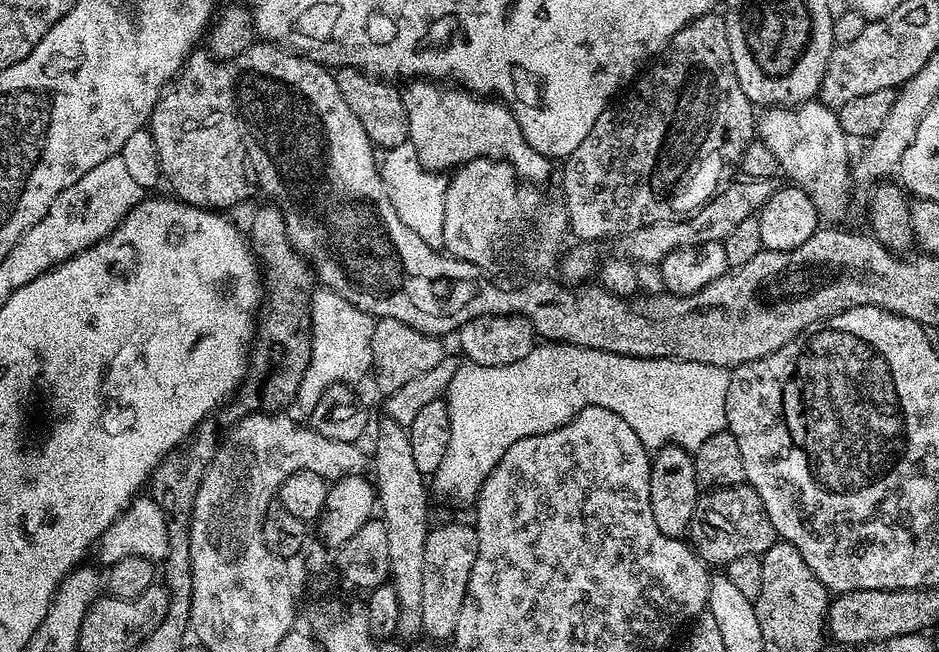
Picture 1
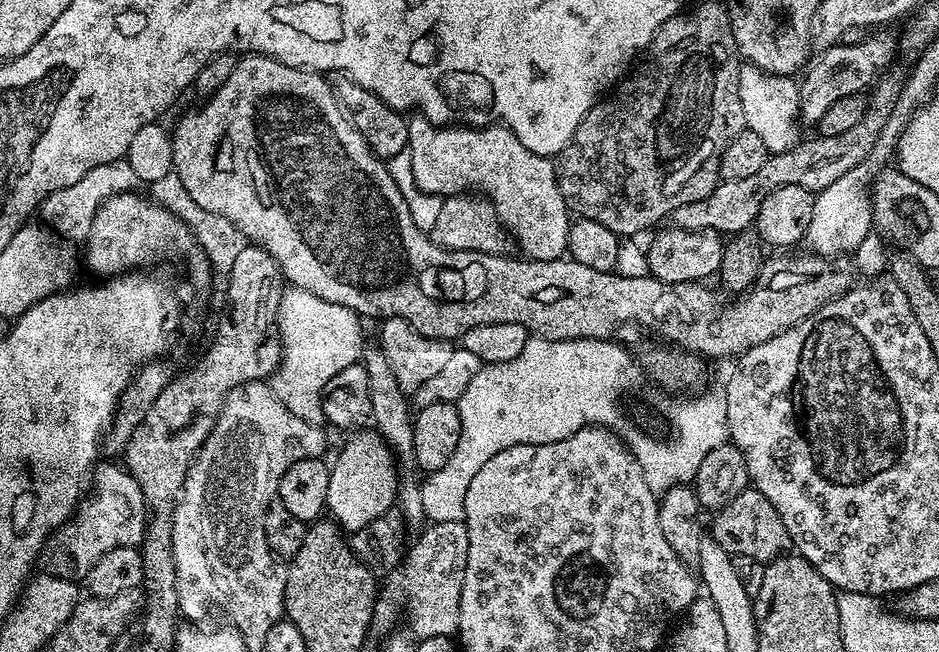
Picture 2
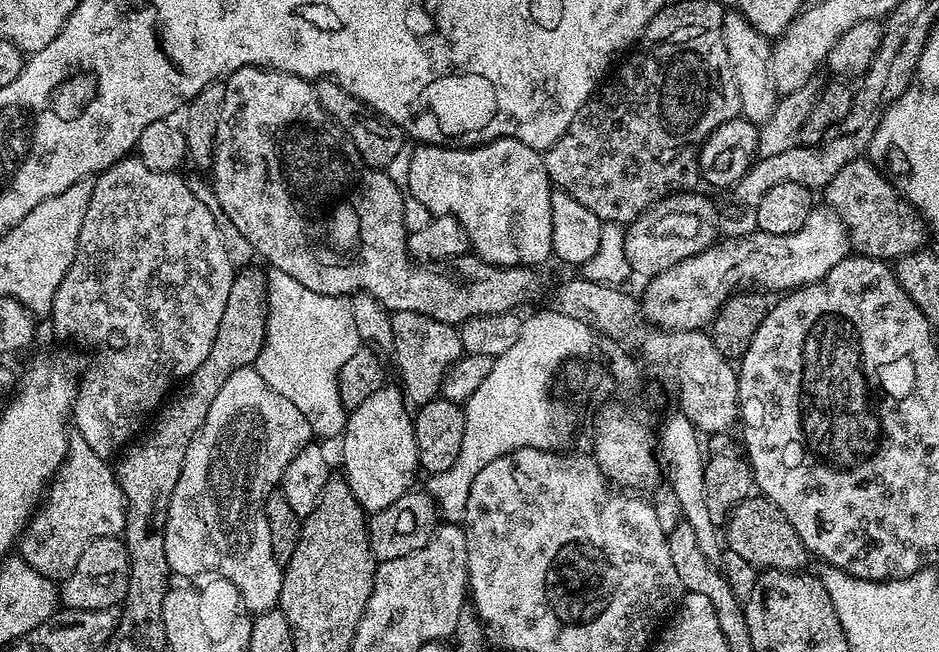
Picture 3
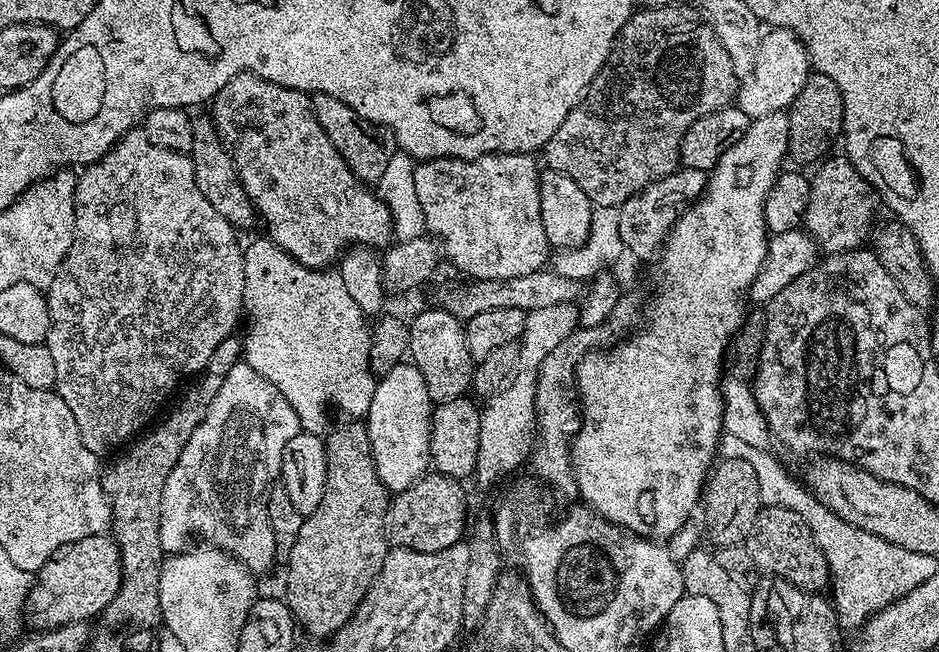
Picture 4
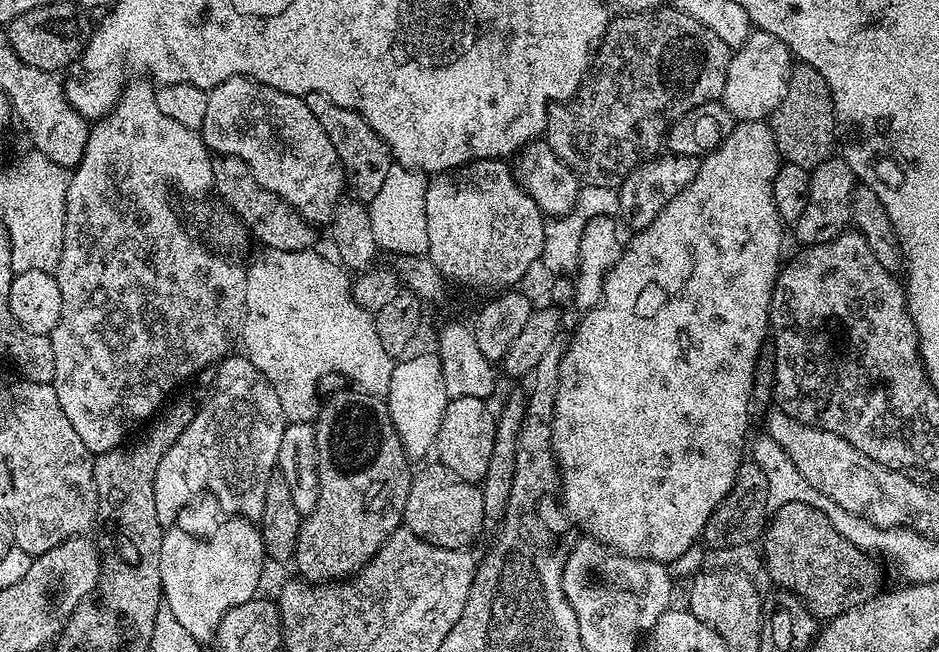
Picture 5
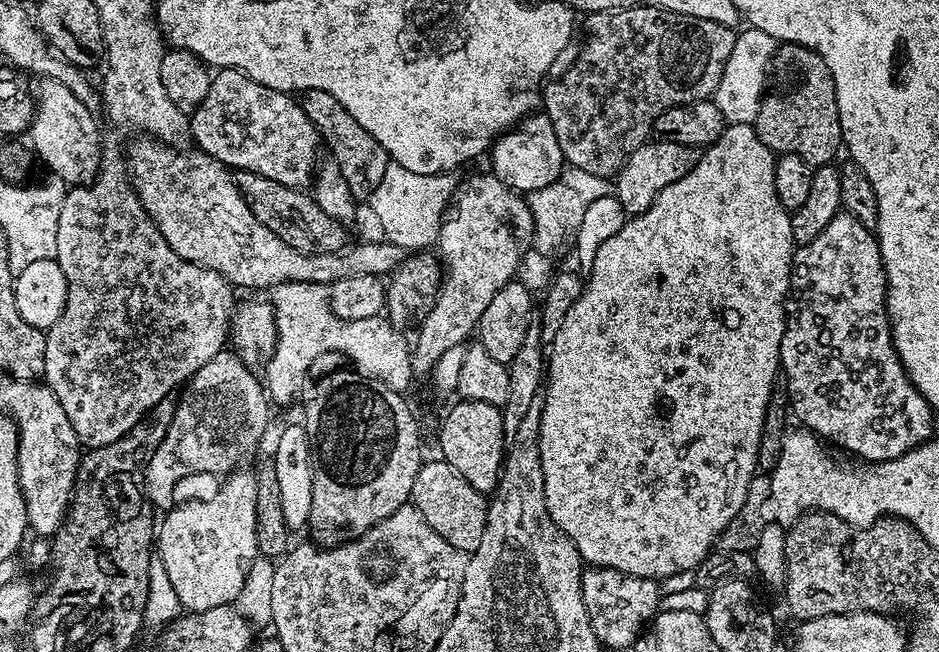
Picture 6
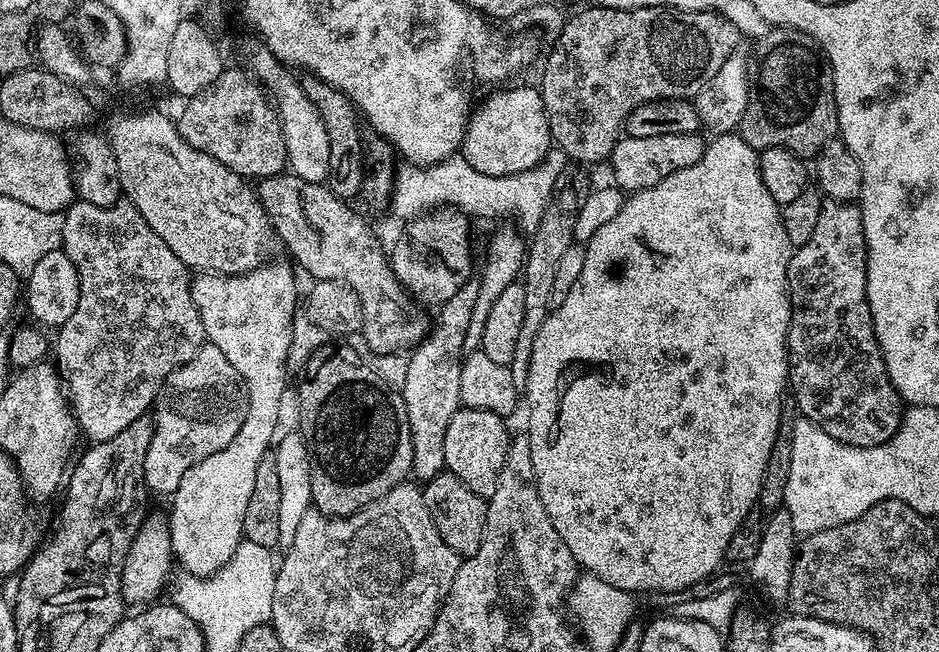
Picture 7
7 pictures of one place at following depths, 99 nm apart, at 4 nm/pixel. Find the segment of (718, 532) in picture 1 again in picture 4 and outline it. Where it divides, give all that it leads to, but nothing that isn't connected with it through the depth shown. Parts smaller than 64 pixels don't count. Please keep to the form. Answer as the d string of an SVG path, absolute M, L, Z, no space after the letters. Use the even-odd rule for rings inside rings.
M765 507L756 520L755 529L750 537L752 563L772 578L789 580L794 586L808 592L819 593L830 584L827 558L816 544L812 527L804 521L802 514L789 508Z

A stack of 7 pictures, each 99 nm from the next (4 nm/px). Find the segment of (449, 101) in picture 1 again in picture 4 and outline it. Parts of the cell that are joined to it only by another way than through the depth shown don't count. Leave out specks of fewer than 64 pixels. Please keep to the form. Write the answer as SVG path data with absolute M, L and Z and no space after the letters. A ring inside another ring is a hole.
M495 152L473 160L422 160L417 163L414 191L422 206L425 229L438 241L447 263L449 260L457 273L473 280L519 278L522 274L541 271L547 260L549 263L550 245L539 206L541 169L536 168L532 160L535 159L531 155L522 152Z

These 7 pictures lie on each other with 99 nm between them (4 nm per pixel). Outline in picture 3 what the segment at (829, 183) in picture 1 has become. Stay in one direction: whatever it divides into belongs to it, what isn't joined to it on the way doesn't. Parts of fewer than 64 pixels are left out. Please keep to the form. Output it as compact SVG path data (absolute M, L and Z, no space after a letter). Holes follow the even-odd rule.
M739 10L725 11L722 22L726 54L730 58L730 70L740 95L740 111L745 120L757 126L764 124L776 110L778 93L772 83L772 44L769 37L763 36Z

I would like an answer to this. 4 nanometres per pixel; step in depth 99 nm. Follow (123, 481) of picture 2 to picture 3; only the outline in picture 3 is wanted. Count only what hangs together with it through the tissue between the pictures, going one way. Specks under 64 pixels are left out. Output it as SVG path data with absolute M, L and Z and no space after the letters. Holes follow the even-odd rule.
M73 431L68 438L68 455L52 477L46 499L32 513L28 527L23 529L18 555L34 566L38 574L53 582L63 581L78 566L80 551L100 536L119 537L127 517L128 509L124 506L124 495L113 465L105 457L94 454L94 450L86 446L86 438Z

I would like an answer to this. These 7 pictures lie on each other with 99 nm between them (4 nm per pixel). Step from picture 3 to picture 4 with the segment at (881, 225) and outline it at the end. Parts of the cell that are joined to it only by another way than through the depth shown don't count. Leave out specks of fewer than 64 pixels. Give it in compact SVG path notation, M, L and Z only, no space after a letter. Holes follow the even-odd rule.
M839 155L825 159L815 169L817 172L811 173L810 206L806 206L803 222L808 235L828 254L849 252L861 247L864 239L873 235L872 219L876 216L876 204L878 208L876 189L866 182L866 178L862 178L862 174L858 174L847 155Z

